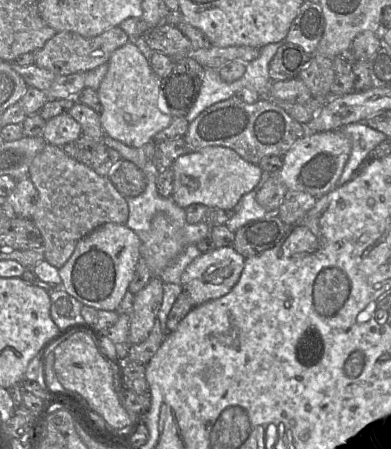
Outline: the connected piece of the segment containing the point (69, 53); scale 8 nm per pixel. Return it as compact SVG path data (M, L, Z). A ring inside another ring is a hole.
M119 26L110 28L91 38L85 38L70 31L56 32L42 48L34 52L34 65L47 69L57 76L89 72L100 65L106 64L111 54L128 42L130 42L130 37Z

